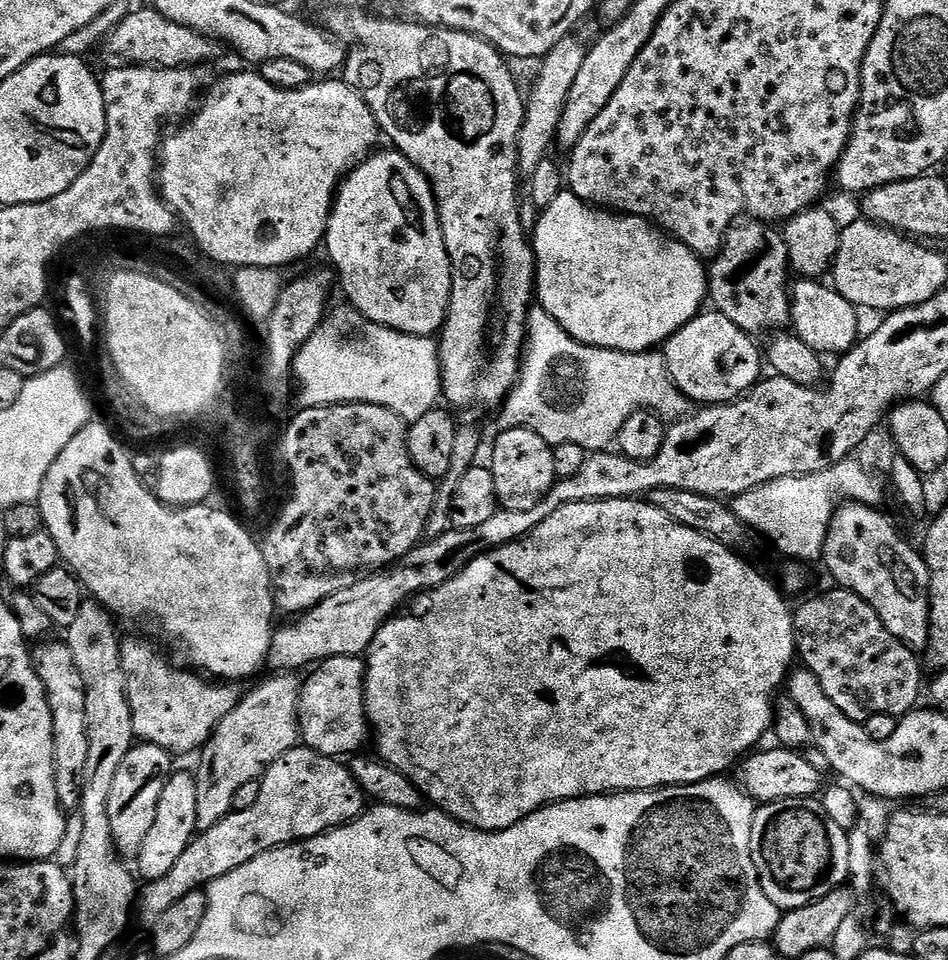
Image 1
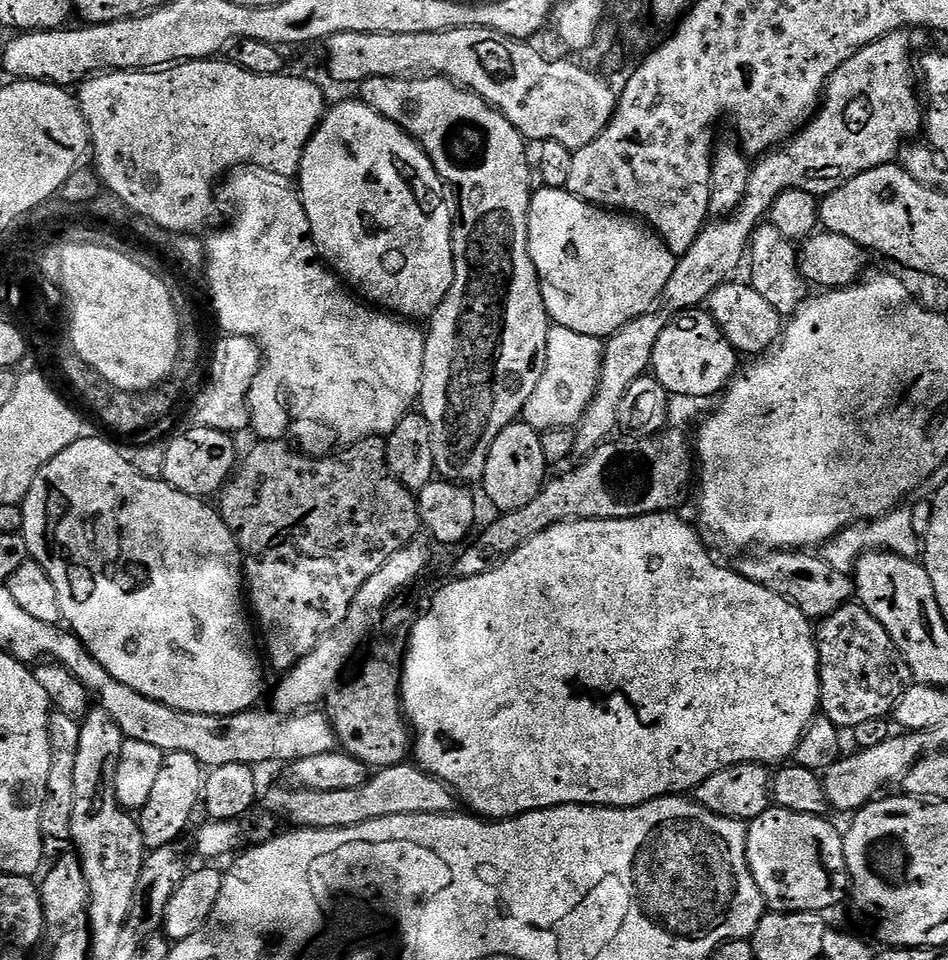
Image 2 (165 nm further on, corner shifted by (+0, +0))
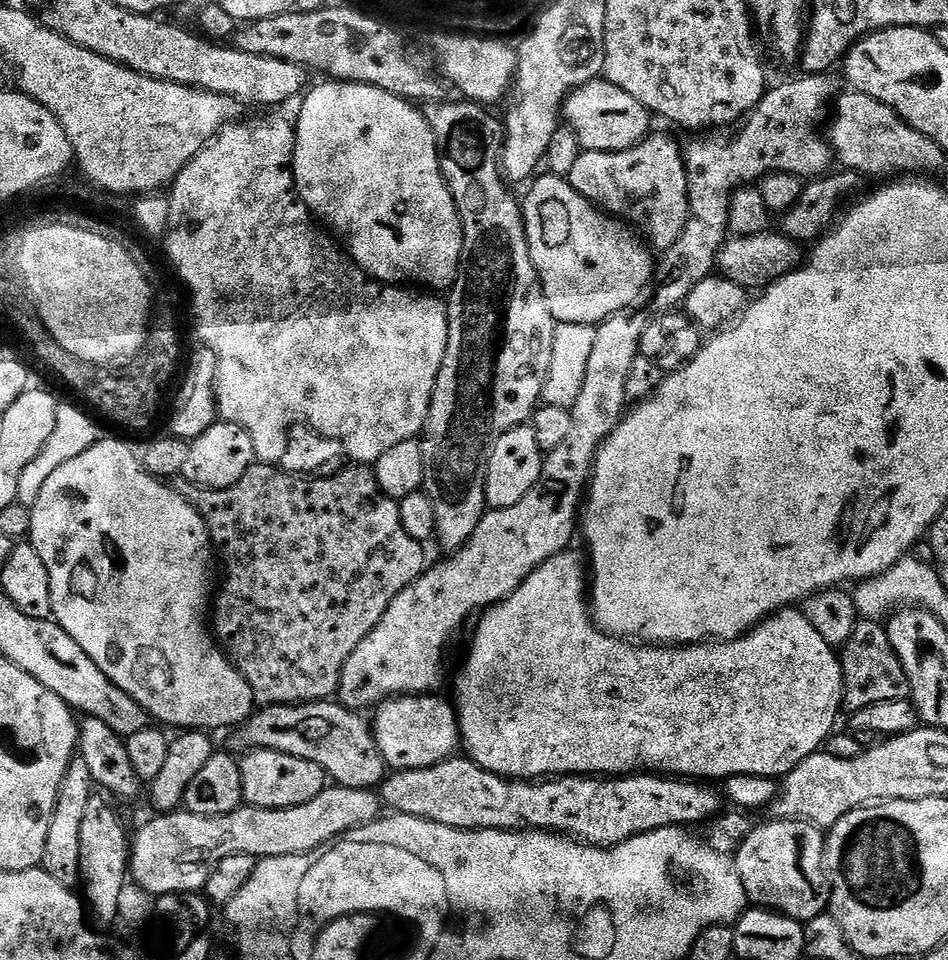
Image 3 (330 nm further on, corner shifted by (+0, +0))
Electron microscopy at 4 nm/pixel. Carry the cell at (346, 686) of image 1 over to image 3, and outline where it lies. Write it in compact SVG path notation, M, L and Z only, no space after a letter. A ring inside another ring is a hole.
M425 694L423 696L394 696L377 704L370 723L372 733L378 742L378 750L382 754L385 765L392 770L418 770L440 764L443 760L453 759L462 744L460 721L456 710L446 701L439 700L439 695Z

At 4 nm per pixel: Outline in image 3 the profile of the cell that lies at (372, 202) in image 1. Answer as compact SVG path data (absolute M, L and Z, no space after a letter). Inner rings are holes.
M320 82L312 93L303 97L304 105L300 108L300 117L294 120L296 129L296 153L292 156L292 172L296 175L296 190L300 193L304 205L312 211L313 217L325 220L327 227L346 245L346 251L354 263L371 279L384 286L416 286L421 284L424 290L451 289L456 283L456 275L460 273L460 260L464 256L464 231L460 225L460 215L456 209L458 200L448 189L444 181L444 172L440 169L442 157L436 151L436 139L428 125L428 117L419 112L415 103L398 98L394 94L386 94L386 90L378 90L369 84L346 84L343 82Z

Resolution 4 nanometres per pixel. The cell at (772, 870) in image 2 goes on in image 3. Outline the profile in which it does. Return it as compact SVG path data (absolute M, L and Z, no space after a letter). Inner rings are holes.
M803 820L769 821L769 824L757 823L734 853L742 886L753 905L780 912L791 920L810 921L824 914L830 904L825 833Z

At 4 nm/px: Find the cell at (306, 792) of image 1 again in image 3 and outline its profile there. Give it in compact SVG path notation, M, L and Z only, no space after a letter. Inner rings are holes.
M453 758L429 768L393 771L385 775L378 795L381 805L393 813L438 822L447 828L464 828L468 832L558 832L581 844L607 850L654 830L703 825L715 820L722 812L722 796L712 788L715 787L704 782L669 778L664 774L629 774L623 778L561 776L544 778L539 782L507 780L504 776L486 771L472 760Z

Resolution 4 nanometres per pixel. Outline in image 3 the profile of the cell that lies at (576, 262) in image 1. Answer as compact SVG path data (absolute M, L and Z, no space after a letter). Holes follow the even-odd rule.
M540 174L531 181L530 187L532 189L529 190L528 197L523 197L522 200L524 229L540 289L544 292L554 319L561 324L595 326L614 313L629 308L634 298L642 294L652 279L654 256L652 260L653 253L649 245L627 223L605 214L595 204L582 198L582 194L575 192L565 177Z

